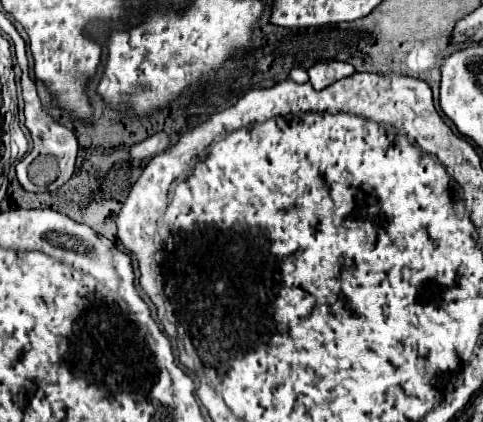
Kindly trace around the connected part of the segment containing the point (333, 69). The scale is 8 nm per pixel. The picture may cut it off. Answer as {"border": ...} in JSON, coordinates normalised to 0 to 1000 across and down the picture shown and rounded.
{"border":[[[669,147],[669,152],[652,152],[640,166],[640,194],[652,213],[669,213],[677,204],[685,204],[689,194],[718,185],[735,171],[735,161],[718,147]]]}

